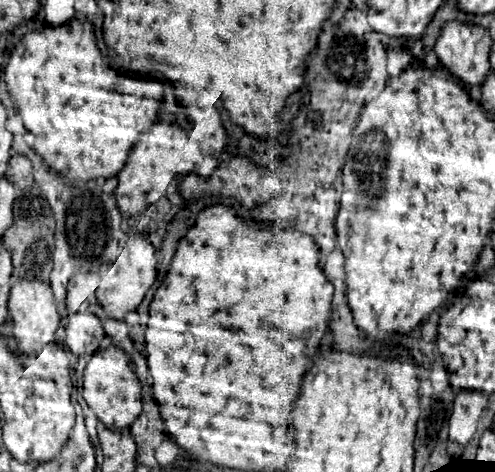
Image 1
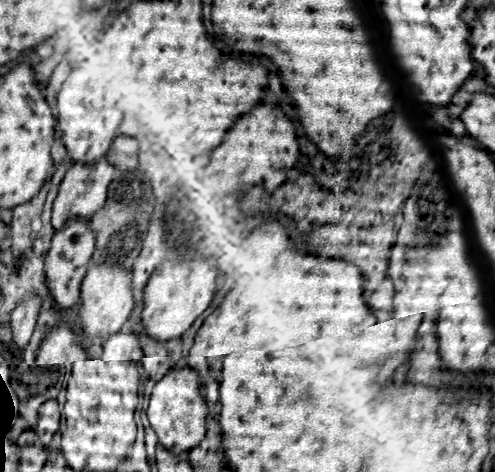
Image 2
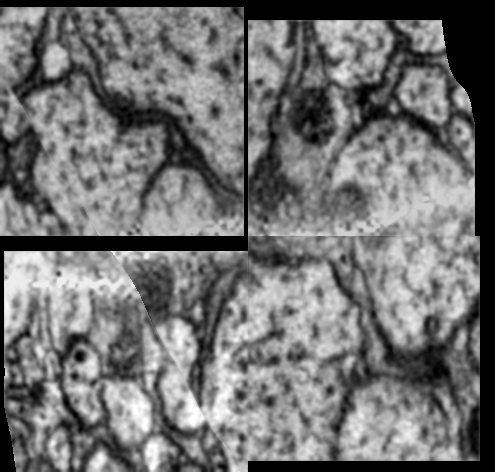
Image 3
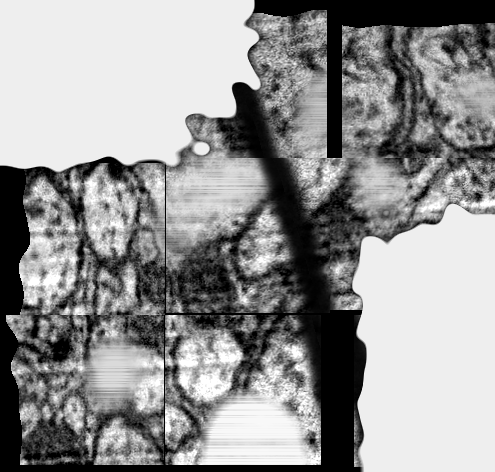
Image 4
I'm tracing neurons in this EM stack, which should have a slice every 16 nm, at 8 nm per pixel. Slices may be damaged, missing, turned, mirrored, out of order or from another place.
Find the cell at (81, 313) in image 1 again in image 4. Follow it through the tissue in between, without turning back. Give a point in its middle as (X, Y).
(173, 425)

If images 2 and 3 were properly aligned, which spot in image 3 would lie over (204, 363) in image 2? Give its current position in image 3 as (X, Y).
(203, 452)

